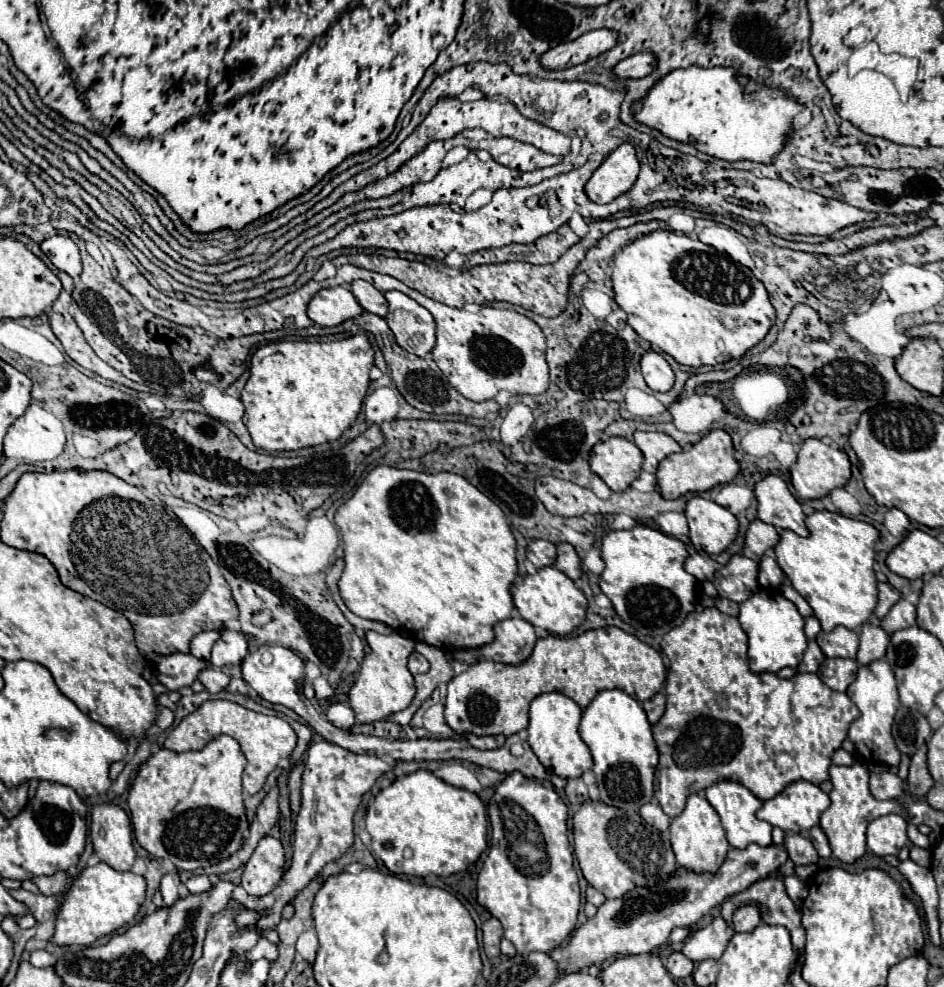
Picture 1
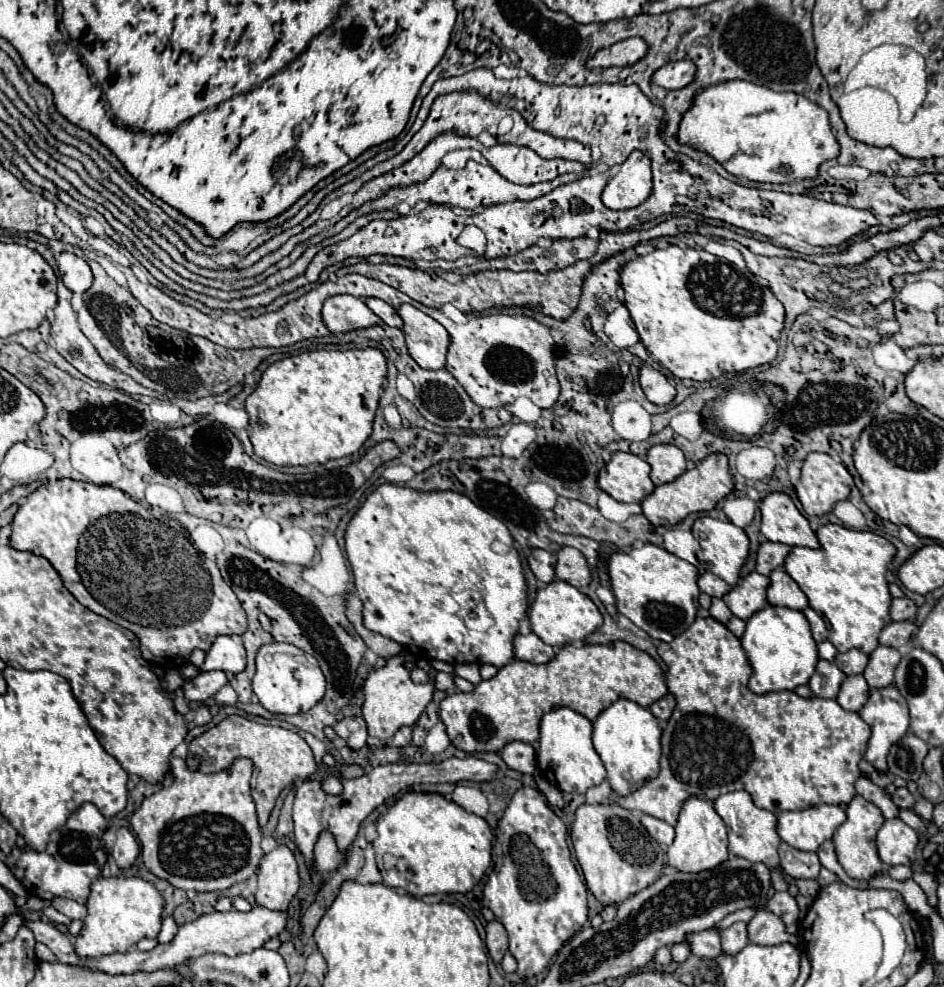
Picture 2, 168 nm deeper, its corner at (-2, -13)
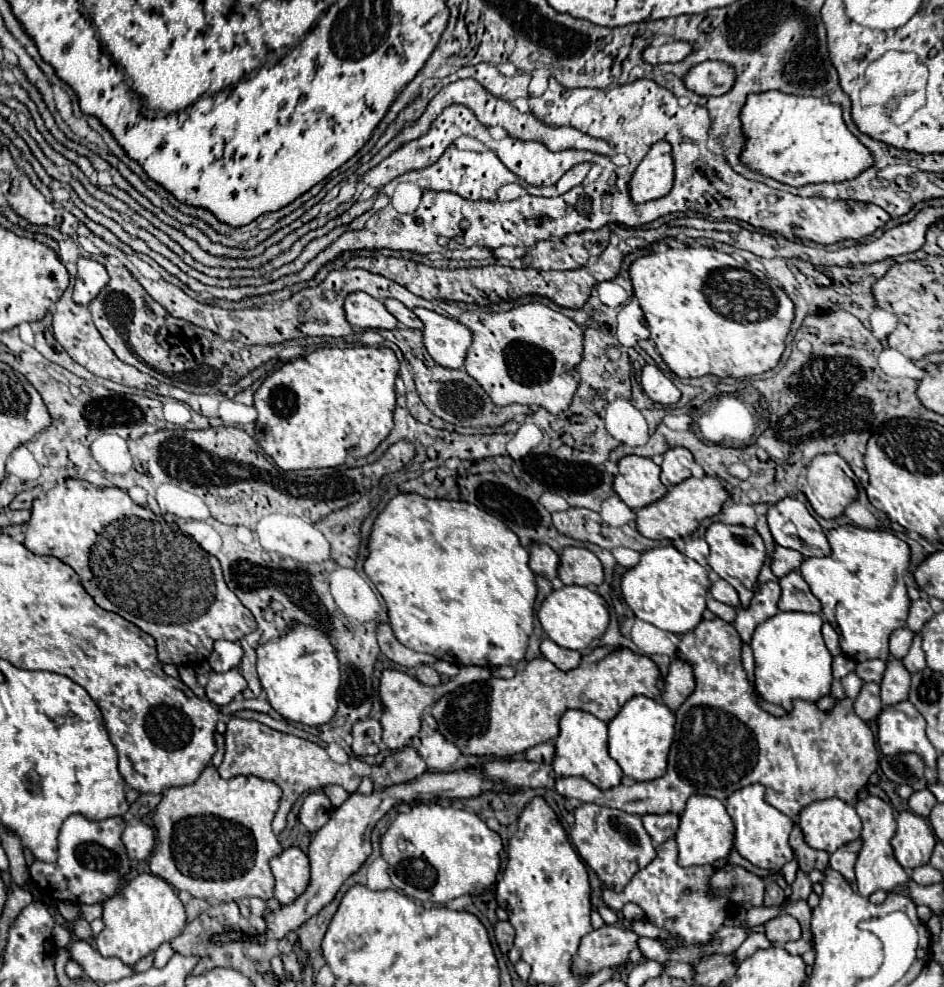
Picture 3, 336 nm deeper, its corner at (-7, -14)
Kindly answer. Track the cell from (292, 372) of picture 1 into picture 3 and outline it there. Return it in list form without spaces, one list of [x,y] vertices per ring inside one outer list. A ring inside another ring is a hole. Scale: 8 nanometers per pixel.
[[[349,347],[349,349],[317,349],[307,357],[285,363],[271,373],[255,391],[255,409],[259,411],[255,439],[273,461],[289,469],[337,467],[347,459],[359,459],[375,451],[393,429],[395,411],[395,379],[399,359],[389,347]]]

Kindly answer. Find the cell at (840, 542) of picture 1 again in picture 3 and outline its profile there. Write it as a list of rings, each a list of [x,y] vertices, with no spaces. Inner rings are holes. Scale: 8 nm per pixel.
[[[843,525],[827,533],[831,555],[805,559],[801,577],[809,583],[813,595],[823,605],[825,621],[841,635],[841,649],[855,661],[887,659],[889,635],[905,627],[911,599],[905,587],[905,571],[911,563],[911,549],[899,537],[885,531]]]

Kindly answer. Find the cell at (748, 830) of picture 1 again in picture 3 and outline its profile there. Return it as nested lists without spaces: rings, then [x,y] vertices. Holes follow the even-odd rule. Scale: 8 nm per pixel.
[[[753,783],[735,791],[727,799],[725,807],[735,823],[735,849],[739,851],[741,857],[745,857],[755,867],[773,871],[779,871],[785,863],[793,859],[793,849],[789,845],[793,819],[765,801],[765,787],[761,783]]]

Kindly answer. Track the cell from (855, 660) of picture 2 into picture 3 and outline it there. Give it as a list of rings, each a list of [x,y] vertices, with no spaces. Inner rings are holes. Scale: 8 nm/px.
[[[881,659],[863,661],[863,663],[857,665],[855,673],[857,673],[863,681],[875,681],[875,683],[881,683],[883,673],[885,673],[885,661],[881,661]]]

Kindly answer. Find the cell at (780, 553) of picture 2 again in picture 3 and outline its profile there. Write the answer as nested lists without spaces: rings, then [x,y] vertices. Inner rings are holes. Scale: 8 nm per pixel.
[[[775,547],[775,553],[773,553],[773,563],[771,563],[771,569],[773,573],[781,579],[785,577],[787,573],[791,571],[797,571],[803,563],[803,555],[795,549],[787,549],[787,547]]]

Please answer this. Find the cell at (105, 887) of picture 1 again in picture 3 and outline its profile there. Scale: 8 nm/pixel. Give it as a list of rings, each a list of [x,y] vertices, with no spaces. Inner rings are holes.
[[[137,875],[115,897],[103,903],[105,929],[97,935],[97,949],[103,957],[117,957],[125,965],[135,965],[139,959],[157,951],[161,943],[169,943],[183,933],[187,923],[185,907],[177,891],[157,875]]]

